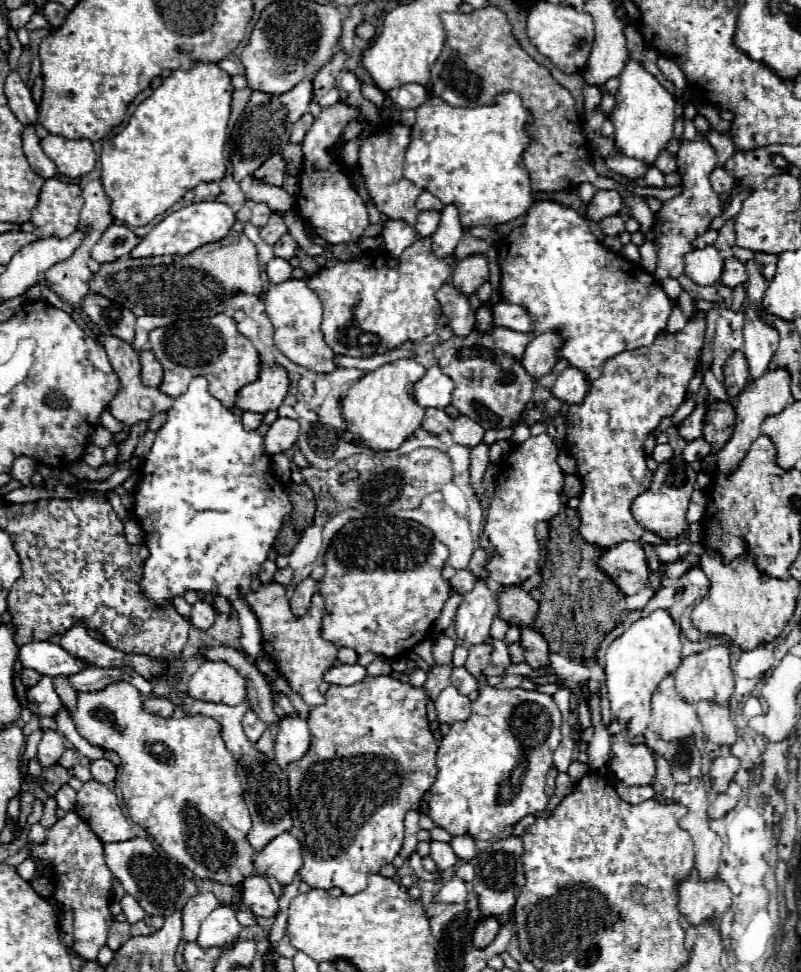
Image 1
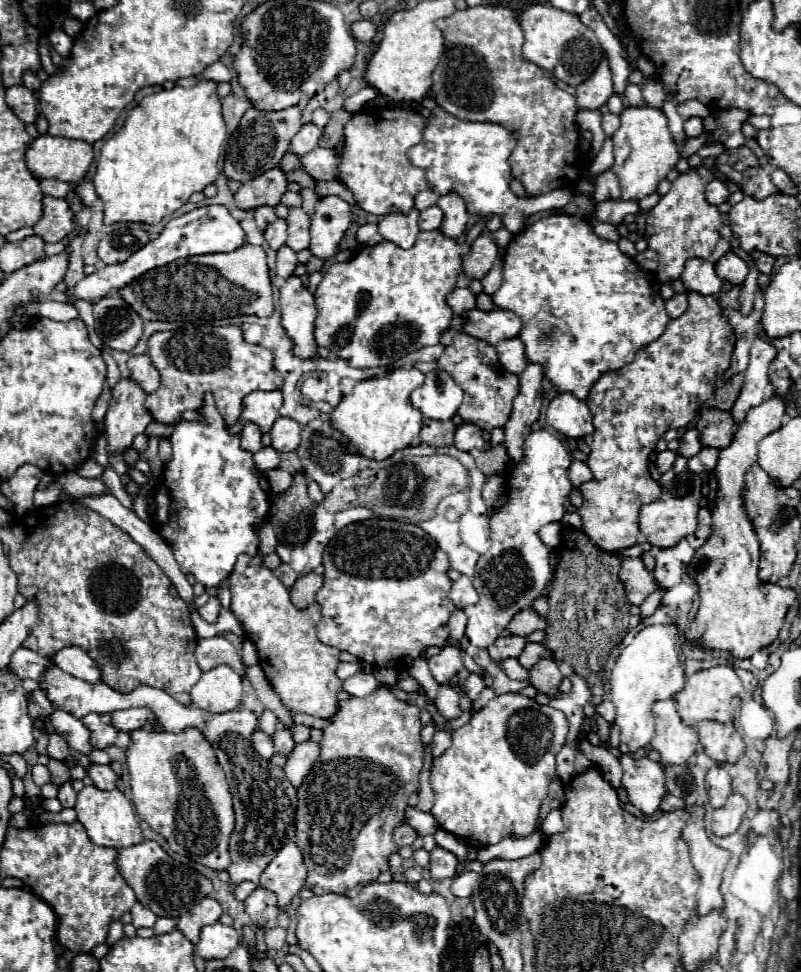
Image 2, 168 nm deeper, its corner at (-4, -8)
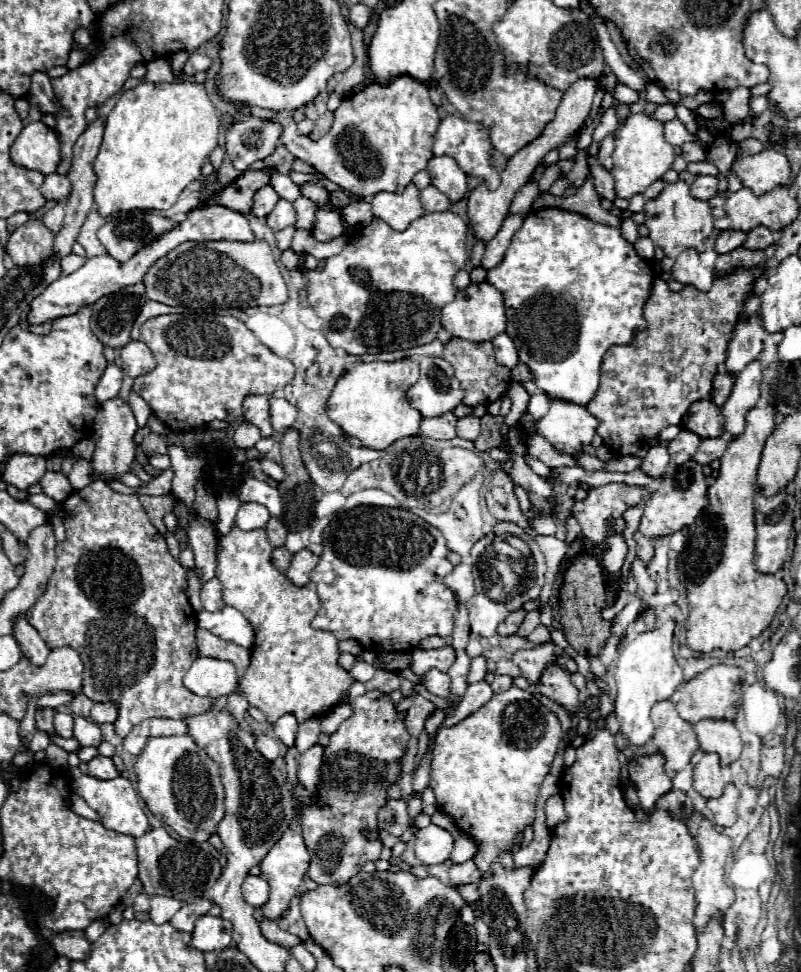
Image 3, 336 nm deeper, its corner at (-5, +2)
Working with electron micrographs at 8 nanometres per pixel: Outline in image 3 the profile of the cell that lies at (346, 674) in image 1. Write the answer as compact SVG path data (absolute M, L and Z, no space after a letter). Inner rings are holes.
M356 662L354 668L350 670L350 676L352 676L356 682L368 682L374 674L376 674L376 670L374 670L370 664L366 664L366 662Z

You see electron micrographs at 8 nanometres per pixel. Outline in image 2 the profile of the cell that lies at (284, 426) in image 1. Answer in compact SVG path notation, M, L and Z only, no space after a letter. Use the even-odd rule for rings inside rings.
M279 416L271 428L271 440L277 452L291 452L301 442L301 426L291 418Z

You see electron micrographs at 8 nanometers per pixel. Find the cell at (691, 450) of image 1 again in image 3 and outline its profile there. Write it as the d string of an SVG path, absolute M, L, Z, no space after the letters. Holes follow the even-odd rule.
M704 438L692 458L698 464L710 464L710 462L722 458L722 454L726 452L726 446L728 446L728 442L724 442L722 438Z

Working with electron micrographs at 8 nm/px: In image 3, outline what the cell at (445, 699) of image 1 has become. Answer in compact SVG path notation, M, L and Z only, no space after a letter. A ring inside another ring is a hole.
M432 670L432 672L424 674L424 688L430 694L442 696L442 698L450 698L450 684L452 684L450 676L440 672L440 670Z

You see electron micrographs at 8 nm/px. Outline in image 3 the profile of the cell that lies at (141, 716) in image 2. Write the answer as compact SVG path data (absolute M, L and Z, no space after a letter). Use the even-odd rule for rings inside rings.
M112 702L94 704L94 708L90 712L90 718L98 724L114 723L118 718L118 706L112 704Z

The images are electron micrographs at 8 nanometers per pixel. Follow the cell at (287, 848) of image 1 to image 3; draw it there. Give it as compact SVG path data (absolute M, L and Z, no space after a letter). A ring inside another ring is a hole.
M288 828L288 832L284 832L284 836L274 844L274 848L268 852L268 856L264 856L264 860L260 862L260 870L262 870L260 876L270 884L270 900L262 908L262 912L268 920L276 920L288 912L290 900L302 888L302 880L308 870L308 864L310 864L310 854L304 846L302 834L298 830Z

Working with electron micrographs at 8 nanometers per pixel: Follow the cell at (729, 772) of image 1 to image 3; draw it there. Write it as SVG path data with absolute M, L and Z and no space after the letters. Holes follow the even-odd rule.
M704 754L702 760L694 766L694 788L704 798L720 798L724 792L722 766L716 754Z

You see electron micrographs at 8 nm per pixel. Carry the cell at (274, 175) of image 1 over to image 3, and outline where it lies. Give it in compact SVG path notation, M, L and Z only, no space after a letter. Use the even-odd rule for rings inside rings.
M250 168L240 178L236 178L232 184L222 188L216 194L216 202L236 212L248 214L252 208L252 196L266 184L270 184L268 168Z

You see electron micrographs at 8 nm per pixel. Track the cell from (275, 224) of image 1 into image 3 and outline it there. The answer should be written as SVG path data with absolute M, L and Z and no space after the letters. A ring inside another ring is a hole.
M280 200L280 202L276 204L276 208L268 214L266 220L268 220L268 226L270 226L274 232L278 232L278 230L282 230L282 228L286 228L286 226L294 226L294 222L296 222L296 212L294 212L292 202Z

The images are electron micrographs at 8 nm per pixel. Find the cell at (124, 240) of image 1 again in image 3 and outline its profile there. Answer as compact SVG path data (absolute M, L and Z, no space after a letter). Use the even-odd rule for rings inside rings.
M132 210L124 216L110 218L98 230L98 240L110 256L124 262L132 258L144 244L150 244L152 240L156 240L156 236L162 236L164 232L168 232L168 228L174 226L176 224L172 220L160 214Z

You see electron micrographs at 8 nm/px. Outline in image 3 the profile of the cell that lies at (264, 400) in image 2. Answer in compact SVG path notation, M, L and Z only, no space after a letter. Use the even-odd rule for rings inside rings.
M250 394L244 398L244 418L256 424L262 436L272 436L274 430L270 426L270 396L268 394Z

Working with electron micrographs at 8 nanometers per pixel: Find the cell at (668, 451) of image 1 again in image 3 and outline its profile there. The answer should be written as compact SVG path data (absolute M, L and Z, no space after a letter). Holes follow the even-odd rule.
M652 446L644 458L642 470L648 476L664 476L666 474L666 466L670 462L670 454L666 446Z

